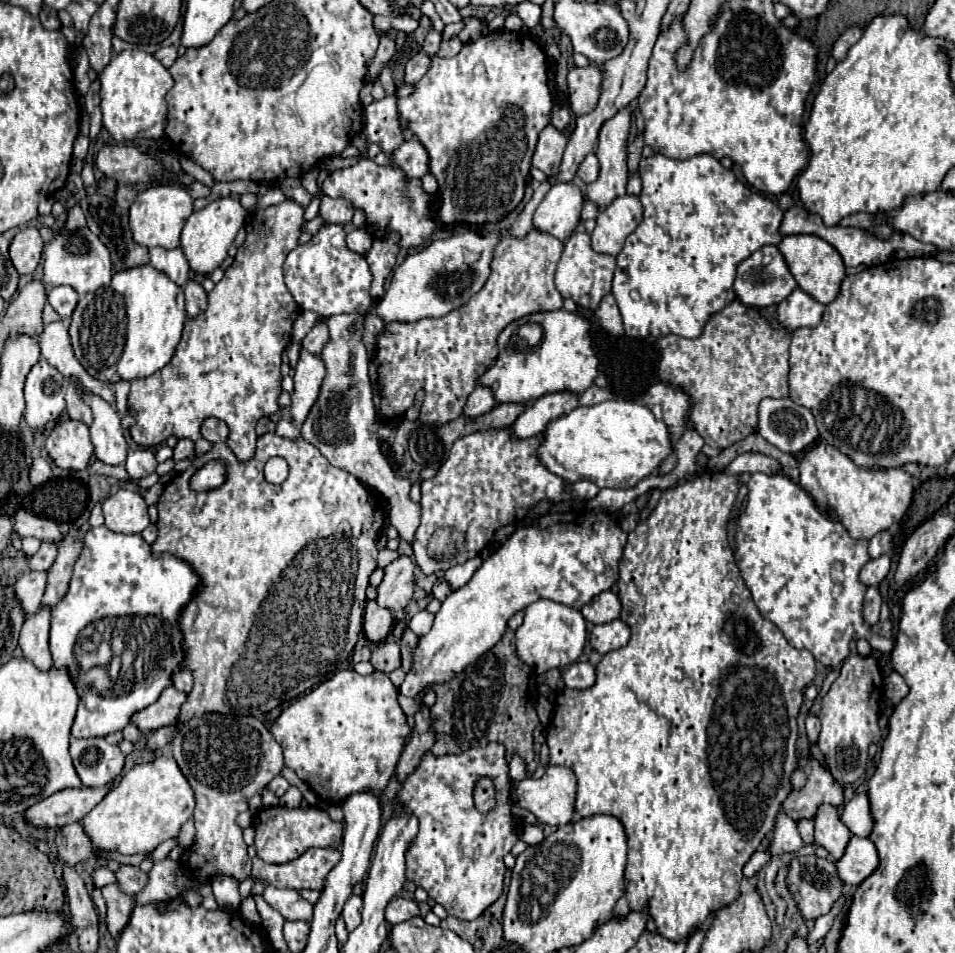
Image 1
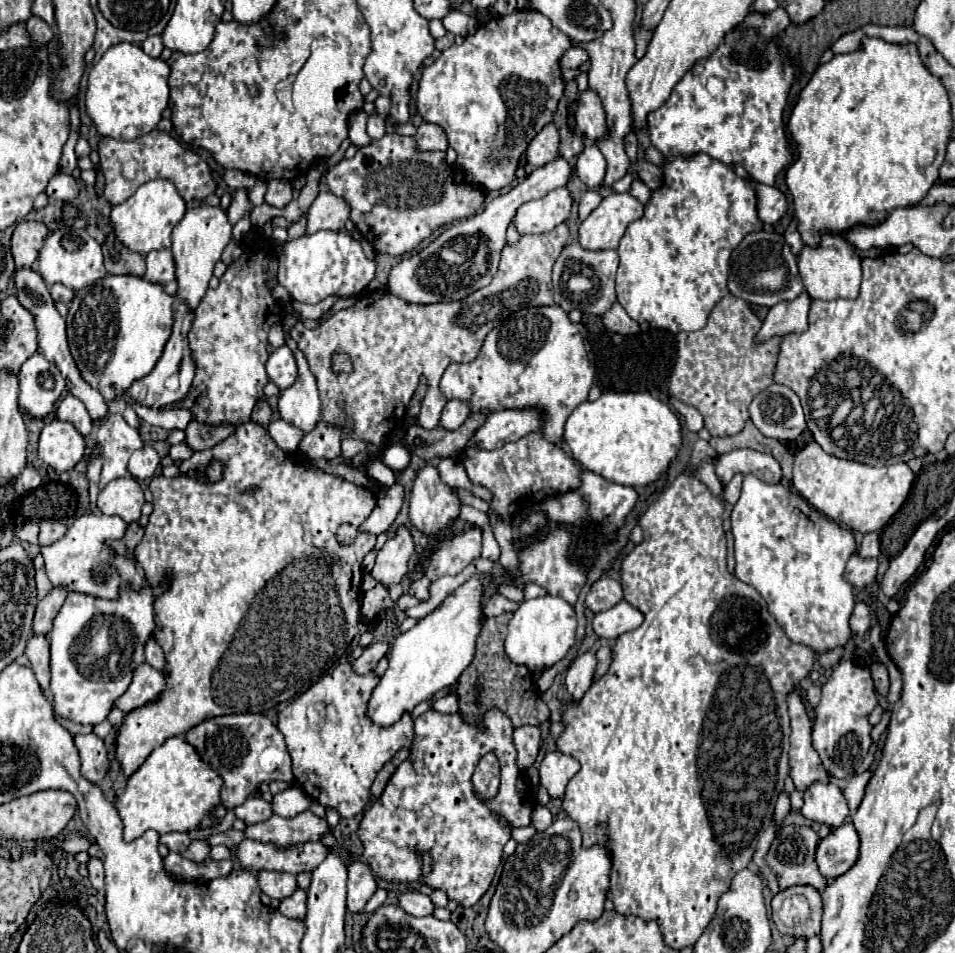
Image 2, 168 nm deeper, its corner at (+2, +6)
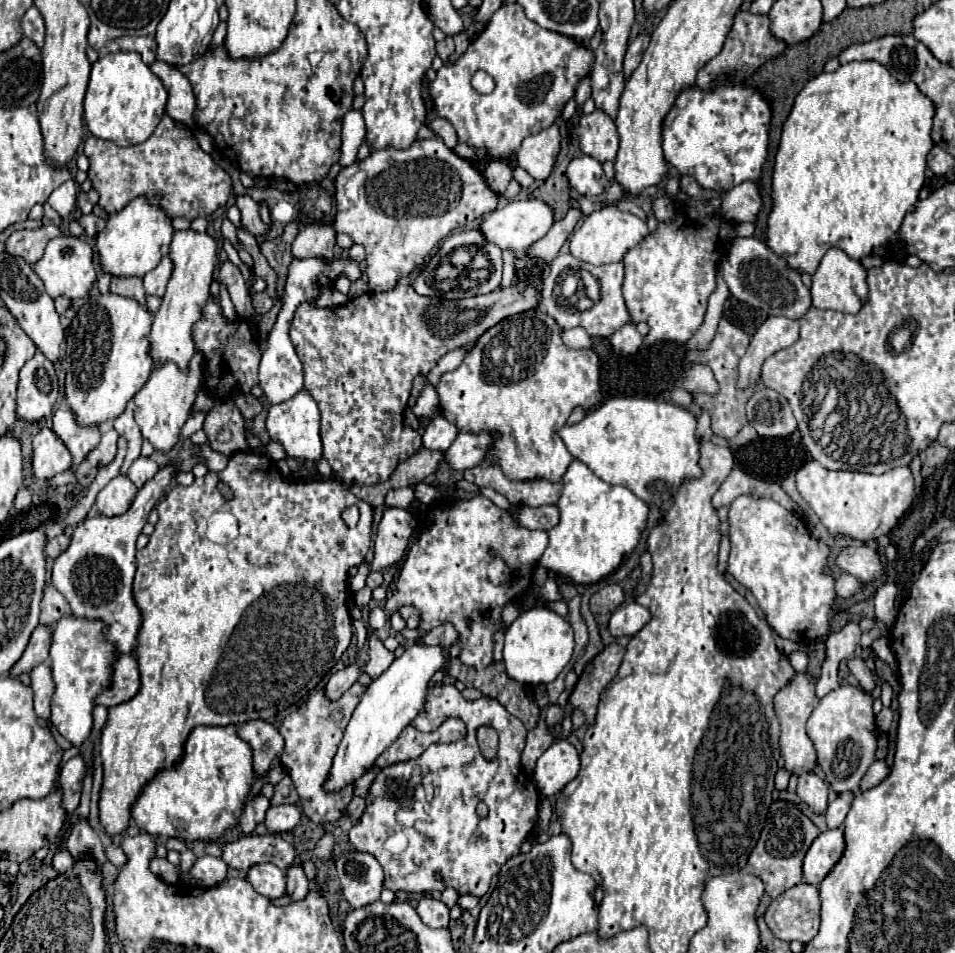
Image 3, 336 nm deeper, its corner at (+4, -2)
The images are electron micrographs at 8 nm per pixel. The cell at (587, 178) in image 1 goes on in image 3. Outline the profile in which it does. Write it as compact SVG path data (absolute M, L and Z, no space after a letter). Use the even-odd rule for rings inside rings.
M591 156L573 158L571 164L567 166L567 178L571 188L587 198L603 194L607 186L607 178L601 168L601 162L597 162Z

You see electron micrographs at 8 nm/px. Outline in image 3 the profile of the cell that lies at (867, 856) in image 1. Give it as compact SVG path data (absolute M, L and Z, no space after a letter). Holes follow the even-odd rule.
M843 826L821 832L813 844L809 846L803 858L803 880L809 884L821 884L821 880L829 874L835 862L841 858L845 848Z

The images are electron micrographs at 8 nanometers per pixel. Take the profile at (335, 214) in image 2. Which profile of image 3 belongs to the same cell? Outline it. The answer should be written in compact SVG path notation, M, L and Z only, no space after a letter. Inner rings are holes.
M327 224L305 226L293 242L293 258L303 260L305 256L321 256L321 260L333 260L335 230Z

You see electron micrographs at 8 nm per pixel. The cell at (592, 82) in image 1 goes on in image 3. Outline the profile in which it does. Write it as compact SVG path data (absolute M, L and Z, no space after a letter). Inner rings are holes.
M601 110L581 116L579 126L579 148L583 154L593 156L599 162L615 160L619 150L619 136L615 122Z

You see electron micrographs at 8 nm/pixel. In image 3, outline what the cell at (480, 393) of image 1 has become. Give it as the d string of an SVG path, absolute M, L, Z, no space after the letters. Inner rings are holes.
M437 416L425 428L423 446L429 450L445 452L451 446L451 442L455 440L455 436L457 436L457 428L451 422L447 422L443 416Z

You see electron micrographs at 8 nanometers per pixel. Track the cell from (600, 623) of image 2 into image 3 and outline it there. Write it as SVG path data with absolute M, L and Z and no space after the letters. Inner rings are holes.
M631 602L623 608L617 608L609 620L609 632L613 636L623 636L623 634L637 634L647 622L651 620L651 612L637 604L637 602Z

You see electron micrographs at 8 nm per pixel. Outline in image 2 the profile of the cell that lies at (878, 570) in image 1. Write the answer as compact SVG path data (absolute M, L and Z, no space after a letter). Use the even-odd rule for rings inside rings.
M853 554L847 562L847 568L845 568L845 580L857 588L865 588L871 582L875 582L877 568L879 568L877 558L867 560L867 558L861 558L859 554Z

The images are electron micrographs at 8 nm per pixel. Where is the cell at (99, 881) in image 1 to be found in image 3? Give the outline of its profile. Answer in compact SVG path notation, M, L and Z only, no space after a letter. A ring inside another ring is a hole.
M57 850L53 860L51 860L51 866L61 874L61 872L67 872L71 866L73 866L73 856L69 856L67 850Z

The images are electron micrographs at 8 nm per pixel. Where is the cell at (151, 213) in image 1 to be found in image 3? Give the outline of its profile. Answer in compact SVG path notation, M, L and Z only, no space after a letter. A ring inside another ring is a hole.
M139 196L135 198L127 208L113 214L107 220L107 226L97 236L97 252L99 252L99 264L103 272L109 272L111 276L145 276L151 272L163 256L169 254L173 228L171 218L159 208L147 202L147 198Z

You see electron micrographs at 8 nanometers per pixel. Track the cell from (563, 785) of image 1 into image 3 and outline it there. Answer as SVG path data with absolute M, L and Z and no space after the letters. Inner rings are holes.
M565 738L551 744L535 766L535 782L543 796L553 796L579 772L579 754Z

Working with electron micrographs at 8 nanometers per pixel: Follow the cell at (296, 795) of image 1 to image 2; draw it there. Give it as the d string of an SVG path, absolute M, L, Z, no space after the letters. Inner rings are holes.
M291 786L283 792L279 792L277 796L273 796L273 814L279 814L283 818L293 818L301 812L305 812L311 804L311 798L299 788L299 786Z

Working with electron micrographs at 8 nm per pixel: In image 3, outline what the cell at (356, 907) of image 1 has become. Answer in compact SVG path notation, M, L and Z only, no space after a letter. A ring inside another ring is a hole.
M349 850L335 858L341 890L351 908L375 902L383 890L383 868L367 852Z

